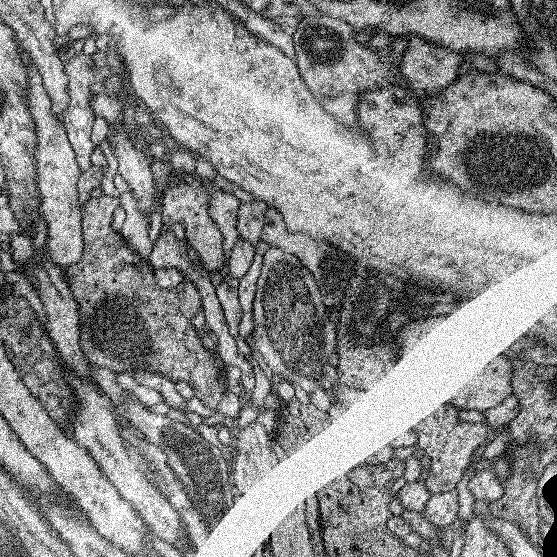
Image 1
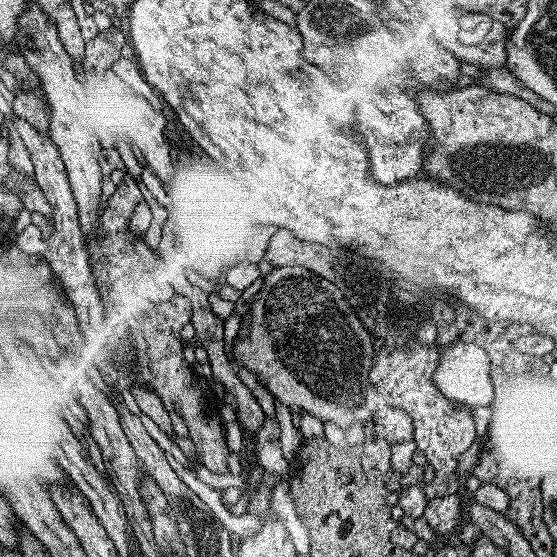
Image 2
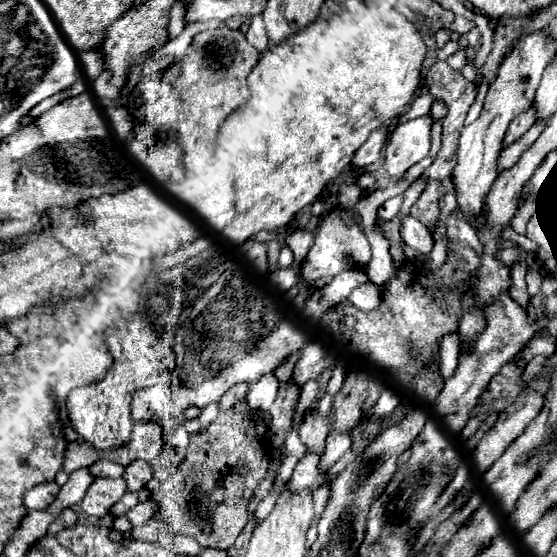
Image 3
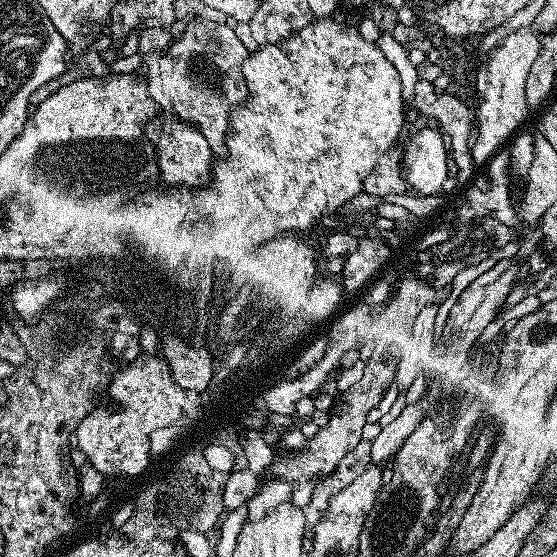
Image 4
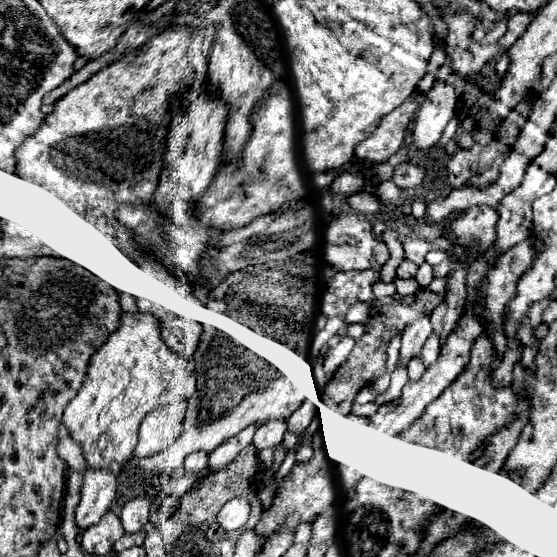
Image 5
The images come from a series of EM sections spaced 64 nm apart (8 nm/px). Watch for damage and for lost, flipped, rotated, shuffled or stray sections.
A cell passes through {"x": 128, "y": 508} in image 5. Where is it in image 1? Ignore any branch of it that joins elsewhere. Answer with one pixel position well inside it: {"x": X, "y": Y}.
{"x": 413, "y": 497}

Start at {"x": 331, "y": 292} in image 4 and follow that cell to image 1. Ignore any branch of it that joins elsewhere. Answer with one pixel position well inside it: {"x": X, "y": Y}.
{"x": 239, "y": 259}

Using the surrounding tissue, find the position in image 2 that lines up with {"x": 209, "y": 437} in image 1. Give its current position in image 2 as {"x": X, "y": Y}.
{"x": 212, "y": 502}

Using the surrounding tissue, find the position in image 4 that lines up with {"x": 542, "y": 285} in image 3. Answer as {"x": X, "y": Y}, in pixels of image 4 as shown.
{"x": 545, "y": 264}

